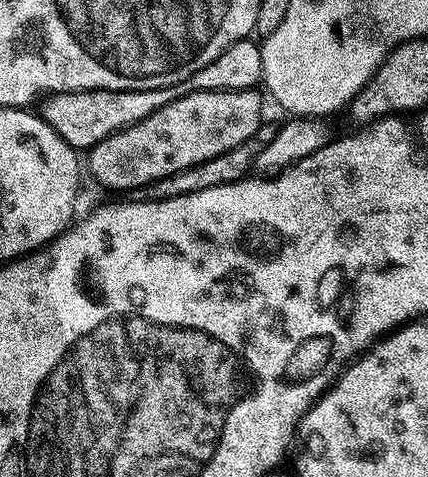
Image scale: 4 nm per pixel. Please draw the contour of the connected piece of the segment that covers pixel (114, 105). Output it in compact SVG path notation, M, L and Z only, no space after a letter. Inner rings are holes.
M248 38L233 42L209 66L197 70L189 78L177 82L173 88L158 88L157 90L93 90L92 92L53 92L42 97L43 105L37 108L43 121L69 146L76 150L89 150L97 142L107 136L128 128L131 124L149 118L161 106L173 102L190 92L242 92L256 87L263 79L263 63L261 62L261 47L254 39Z

